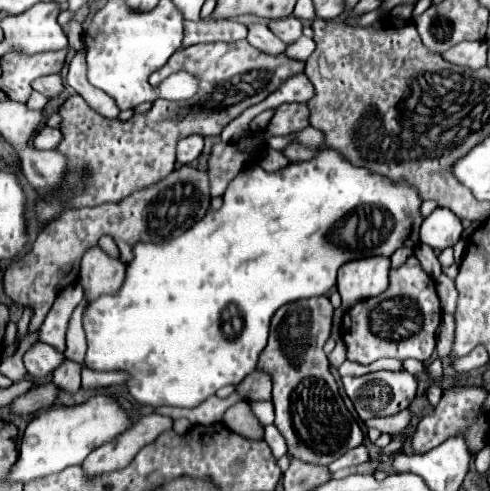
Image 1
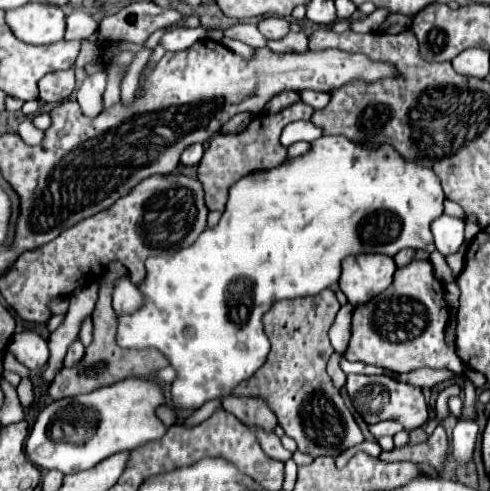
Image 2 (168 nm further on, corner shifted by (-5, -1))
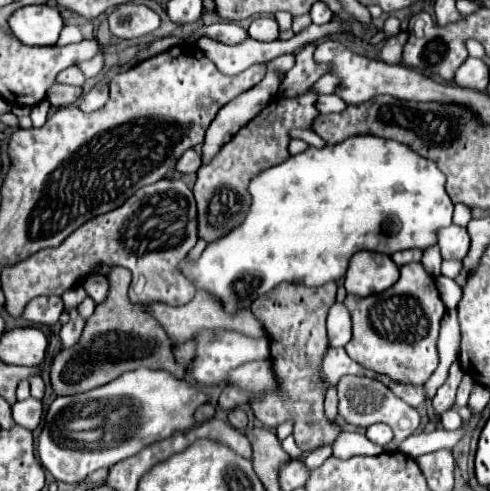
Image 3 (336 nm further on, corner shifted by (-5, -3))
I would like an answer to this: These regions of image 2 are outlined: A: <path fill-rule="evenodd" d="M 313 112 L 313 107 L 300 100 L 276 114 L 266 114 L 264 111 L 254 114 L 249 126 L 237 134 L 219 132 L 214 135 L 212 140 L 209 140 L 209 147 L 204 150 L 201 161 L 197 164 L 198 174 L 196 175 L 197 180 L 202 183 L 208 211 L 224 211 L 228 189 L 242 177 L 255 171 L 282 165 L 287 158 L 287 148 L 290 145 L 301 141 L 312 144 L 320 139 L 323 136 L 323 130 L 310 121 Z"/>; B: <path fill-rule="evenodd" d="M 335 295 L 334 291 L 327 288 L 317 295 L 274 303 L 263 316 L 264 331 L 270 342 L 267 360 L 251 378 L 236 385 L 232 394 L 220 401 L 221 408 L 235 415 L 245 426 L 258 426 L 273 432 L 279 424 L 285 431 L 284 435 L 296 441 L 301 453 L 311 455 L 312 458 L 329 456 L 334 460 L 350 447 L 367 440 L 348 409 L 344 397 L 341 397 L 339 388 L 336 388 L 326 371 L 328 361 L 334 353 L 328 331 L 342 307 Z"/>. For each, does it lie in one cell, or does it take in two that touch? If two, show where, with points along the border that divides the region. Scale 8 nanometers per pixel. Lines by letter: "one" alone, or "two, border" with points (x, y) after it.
A: two, border (309, 120), (294, 120), (282, 129), (279, 141), (286, 148)
B: two, border (231, 394), (260, 396), (276, 416), (278, 423)

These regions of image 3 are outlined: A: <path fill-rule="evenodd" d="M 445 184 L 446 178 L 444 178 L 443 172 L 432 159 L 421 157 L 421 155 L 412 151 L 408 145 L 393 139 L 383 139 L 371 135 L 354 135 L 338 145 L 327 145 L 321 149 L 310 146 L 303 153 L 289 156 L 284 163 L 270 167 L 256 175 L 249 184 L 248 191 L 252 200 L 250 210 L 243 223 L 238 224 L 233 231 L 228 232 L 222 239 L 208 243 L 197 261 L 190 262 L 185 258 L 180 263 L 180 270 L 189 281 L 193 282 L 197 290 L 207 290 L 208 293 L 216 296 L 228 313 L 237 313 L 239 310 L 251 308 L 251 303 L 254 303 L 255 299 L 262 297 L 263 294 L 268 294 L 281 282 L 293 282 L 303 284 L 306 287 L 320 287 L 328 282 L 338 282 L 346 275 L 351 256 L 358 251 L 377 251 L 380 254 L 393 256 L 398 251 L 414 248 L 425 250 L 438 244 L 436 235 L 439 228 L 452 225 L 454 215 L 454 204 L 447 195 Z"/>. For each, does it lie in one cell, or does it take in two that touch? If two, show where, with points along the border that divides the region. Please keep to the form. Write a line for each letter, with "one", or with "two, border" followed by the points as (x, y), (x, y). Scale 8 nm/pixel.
A: one

